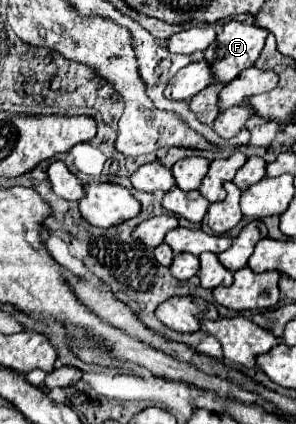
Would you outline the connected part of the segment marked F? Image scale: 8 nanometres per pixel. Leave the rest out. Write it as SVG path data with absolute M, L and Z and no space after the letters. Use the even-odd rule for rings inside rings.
M228 21L204 51L204 61L212 69L212 83L226 85L252 67L264 47L266 35L264 29L256 29L252 23Z

